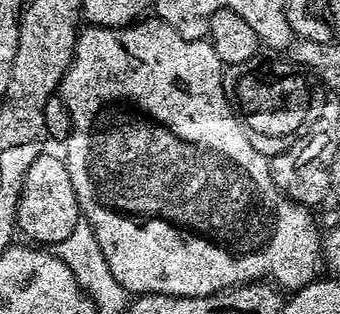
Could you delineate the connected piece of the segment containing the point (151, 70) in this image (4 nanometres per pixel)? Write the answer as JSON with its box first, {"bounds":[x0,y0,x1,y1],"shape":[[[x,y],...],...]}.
{"bounds":[60,20,324,297],"shape":[[[139,20],[121,29],[83,28],[78,34],[74,58],[63,75],[60,86],[60,96],[71,115],[70,136],[64,142],[64,160],[68,167],[68,175],[76,191],[81,216],[92,227],[100,243],[100,251],[104,251],[104,259],[108,259],[108,267],[112,267],[112,275],[116,275],[116,279],[131,295],[159,293],[173,297],[207,297],[239,285],[266,282],[273,283],[282,291],[303,289],[324,269],[324,237],[315,215],[313,217],[310,214],[313,212],[307,206],[297,205],[283,195],[272,179],[270,158],[256,151],[252,143],[248,143],[246,130],[236,116],[228,96],[223,63],[210,46],[209,40],[189,41],[181,37],[167,21],[146,20]]]}

